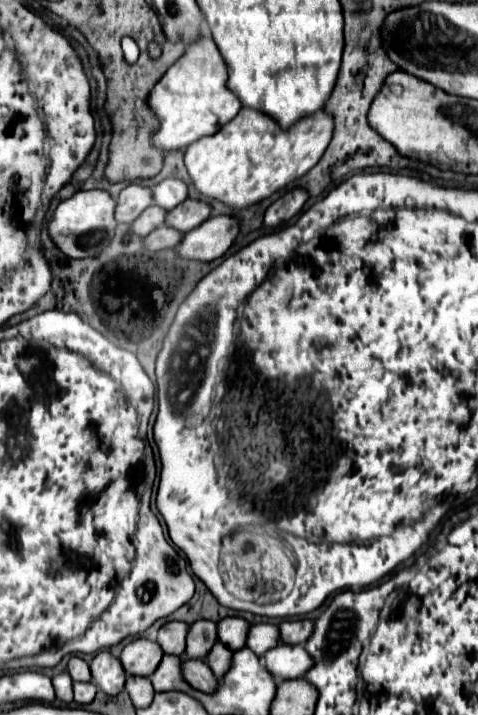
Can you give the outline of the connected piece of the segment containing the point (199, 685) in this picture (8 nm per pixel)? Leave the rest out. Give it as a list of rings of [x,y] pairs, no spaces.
[[[183,658],[181,660],[181,672],[183,678],[201,692],[213,692],[213,688],[217,688],[217,678],[213,676],[211,668],[207,666],[205,660],[191,660],[191,658]]]

